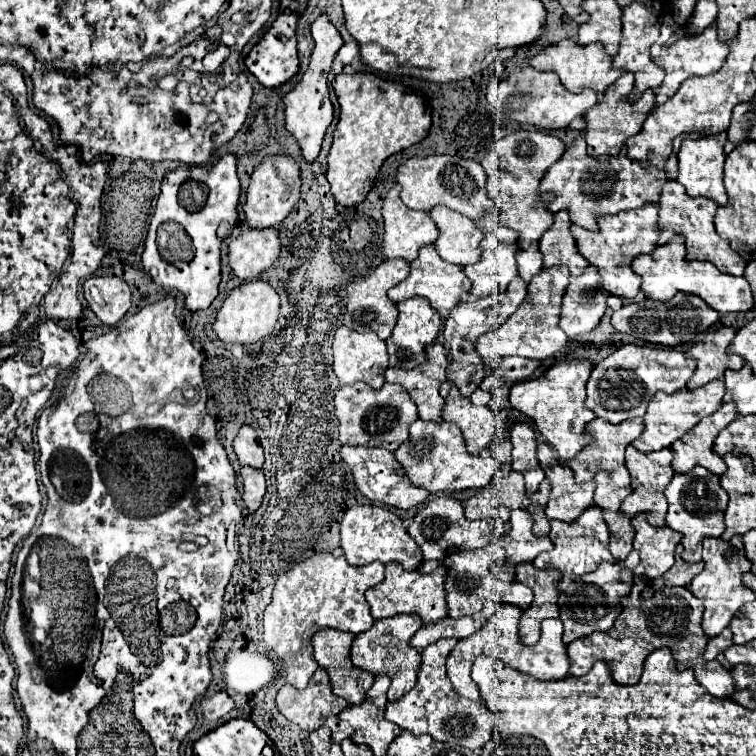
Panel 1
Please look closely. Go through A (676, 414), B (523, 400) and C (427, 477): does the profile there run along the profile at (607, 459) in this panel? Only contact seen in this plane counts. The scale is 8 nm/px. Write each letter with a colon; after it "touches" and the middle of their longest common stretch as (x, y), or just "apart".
A: touches (641, 432)
B: touches (585, 444)
C: apart

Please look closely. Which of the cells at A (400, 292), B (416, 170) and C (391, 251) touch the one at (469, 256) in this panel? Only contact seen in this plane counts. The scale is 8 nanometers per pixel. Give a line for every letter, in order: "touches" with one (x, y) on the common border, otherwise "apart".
A: touches (444, 259)
B: touches (453, 210)
C: touches (436, 227)

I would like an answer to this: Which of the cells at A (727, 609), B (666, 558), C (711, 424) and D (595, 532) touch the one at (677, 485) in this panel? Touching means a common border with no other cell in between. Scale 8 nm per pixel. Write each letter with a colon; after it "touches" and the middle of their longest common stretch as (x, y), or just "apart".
A: touches (702, 543)
B: touches (676, 532)
C: touches (700, 466)
D: apart

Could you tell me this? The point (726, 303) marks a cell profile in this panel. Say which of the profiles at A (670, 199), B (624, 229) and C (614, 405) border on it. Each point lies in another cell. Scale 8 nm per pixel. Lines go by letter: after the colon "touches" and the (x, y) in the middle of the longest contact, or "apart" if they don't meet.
A: touches (699, 260)
B: touches (634, 271)
C: apart

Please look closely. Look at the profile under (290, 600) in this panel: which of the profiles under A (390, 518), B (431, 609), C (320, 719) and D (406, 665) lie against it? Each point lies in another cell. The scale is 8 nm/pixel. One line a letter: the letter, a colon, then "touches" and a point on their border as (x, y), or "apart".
A: touches (363, 564)
B: touches (370, 588)
C: touches (306, 685)
D: touches (366, 630)

